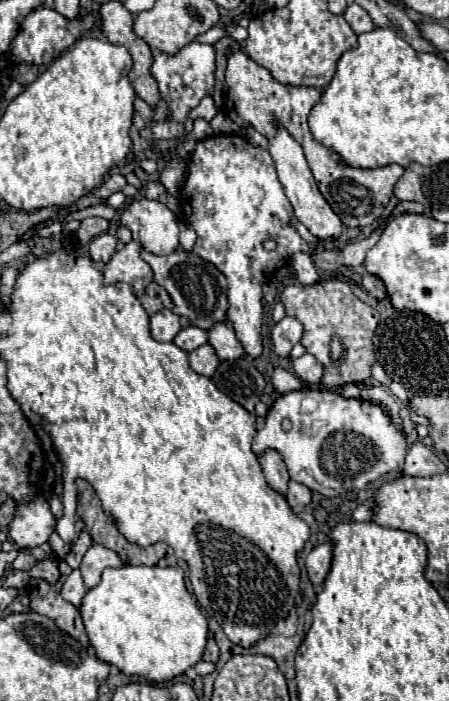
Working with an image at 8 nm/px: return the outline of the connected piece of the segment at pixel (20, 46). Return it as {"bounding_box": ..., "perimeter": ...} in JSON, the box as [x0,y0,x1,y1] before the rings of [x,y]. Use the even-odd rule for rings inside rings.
{"bounding_box":[8,6,94,64],"perimeter":[[[40,6],[36,8],[34,12],[30,12],[24,20],[24,24],[20,26],[20,32],[18,36],[14,38],[12,42],[12,52],[8,52],[8,58],[12,58],[14,62],[34,62],[34,64],[50,64],[54,58],[58,58],[64,50],[68,50],[76,40],[78,36],[92,28],[94,20],[92,16],[86,16],[86,18],[76,18],[76,20],[66,20],[62,14],[58,14],[56,10],[52,8],[46,8],[46,6]]]}

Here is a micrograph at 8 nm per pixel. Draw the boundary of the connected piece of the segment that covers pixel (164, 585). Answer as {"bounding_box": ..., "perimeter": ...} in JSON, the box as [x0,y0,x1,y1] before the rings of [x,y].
{"bounding_box":[80,566,208,682],"perimeter":[[[180,566],[106,568],[100,584],[84,594],[80,616],[96,658],[118,666],[126,676],[168,682],[194,666],[206,646],[208,622],[186,590]]]}

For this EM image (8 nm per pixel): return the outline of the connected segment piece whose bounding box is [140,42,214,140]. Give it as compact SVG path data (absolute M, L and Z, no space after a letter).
M192 42L172 56L164 54L164 52L156 52L150 72L152 72L152 78L160 86L160 96L166 100L170 114L166 120L144 126L140 130L140 136L146 140L178 138L178 124L184 124L188 118L188 112L192 108L196 108L204 96L212 94L212 88L214 88L214 46Z

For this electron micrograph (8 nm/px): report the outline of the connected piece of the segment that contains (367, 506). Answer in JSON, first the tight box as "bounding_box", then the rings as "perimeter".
{"bounding_box":[352,500,372,522],"perimeter":[[[368,500],[360,508],[356,508],[352,514],[352,520],[354,522],[370,522],[372,520],[372,500]]]}

